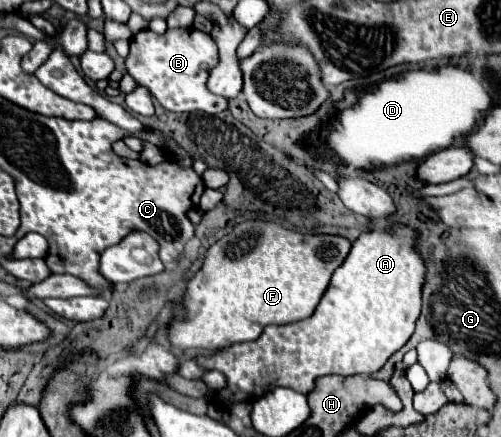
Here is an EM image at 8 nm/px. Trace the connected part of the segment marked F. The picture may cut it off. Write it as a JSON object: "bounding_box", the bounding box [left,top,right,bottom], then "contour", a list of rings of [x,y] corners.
{"bounding_box":[169,219,351,351],"contour":[[[251,219],[235,225],[229,235],[207,249],[203,267],[187,283],[183,299],[187,319],[171,329],[169,339],[173,347],[177,351],[185,351],[189,347],[217,351],[233,343],[257,339],[267,325],[285,325],[313,315],[329,287],[333,271],[345,261],[349,251],[351,241],[341,235],[303,235],[265,219]]]}

